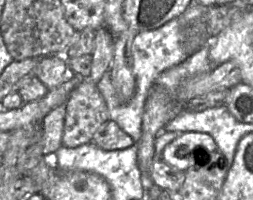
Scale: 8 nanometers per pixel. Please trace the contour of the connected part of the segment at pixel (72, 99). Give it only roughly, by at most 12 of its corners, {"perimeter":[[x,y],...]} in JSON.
{"perimeter":[[78,80],[65,106],[62,145],[92,142],[109,119],[98,86]]}

